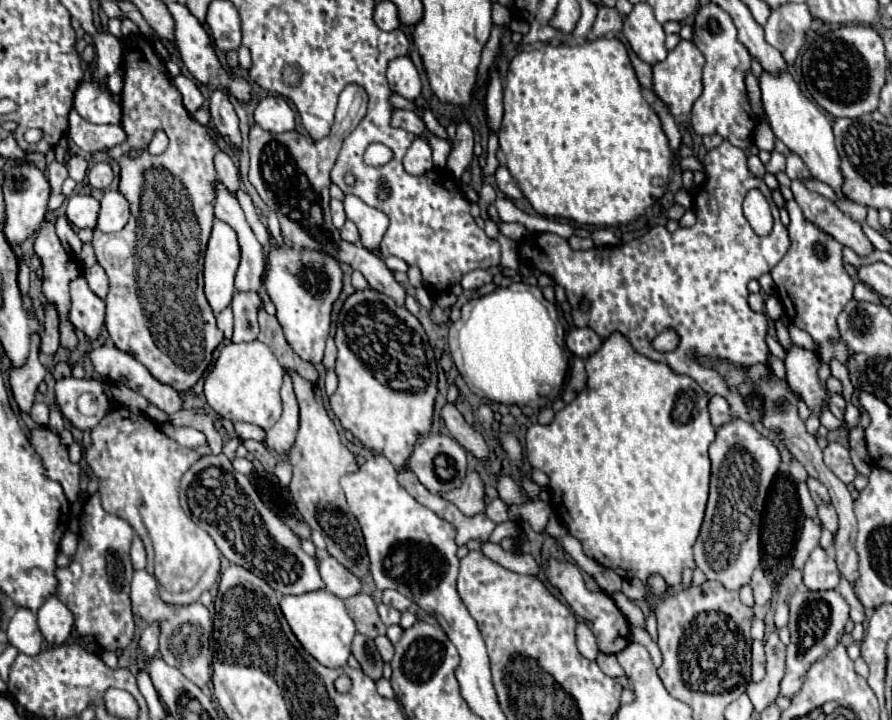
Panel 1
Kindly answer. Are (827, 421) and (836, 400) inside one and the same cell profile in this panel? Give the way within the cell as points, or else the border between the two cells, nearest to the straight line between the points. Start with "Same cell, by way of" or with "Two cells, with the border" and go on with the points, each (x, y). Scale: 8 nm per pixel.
Two cells, with the border (825, 407), (829, 409), (829, 411), (831, 411), (831, 413), (835, 415), (835, 417), (837, 417), (837, 419), (844, 420)

